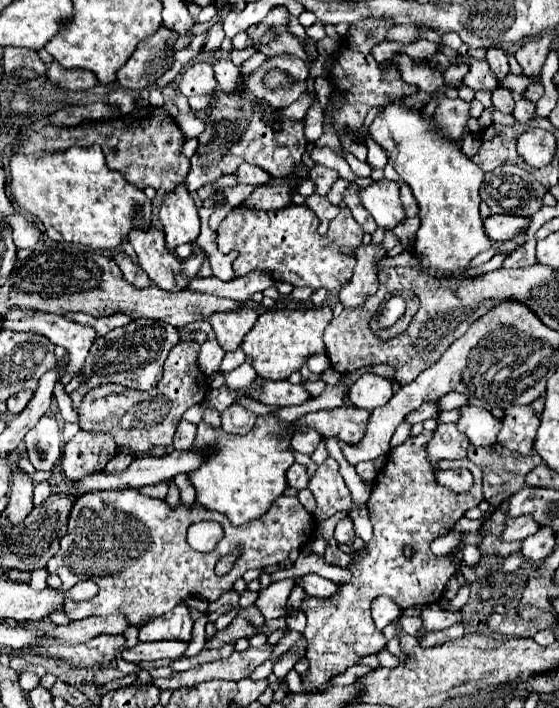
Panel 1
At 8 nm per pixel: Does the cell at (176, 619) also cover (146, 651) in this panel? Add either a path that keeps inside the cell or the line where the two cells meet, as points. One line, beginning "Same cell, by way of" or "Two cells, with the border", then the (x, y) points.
Two cells, with the border (139, 642), (178, 640), (181, 642), (188, 643)

